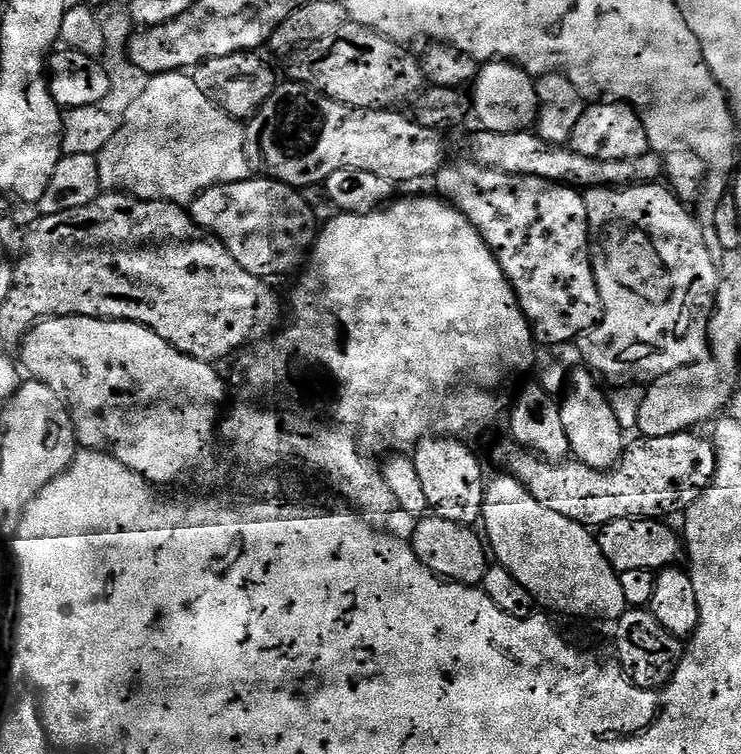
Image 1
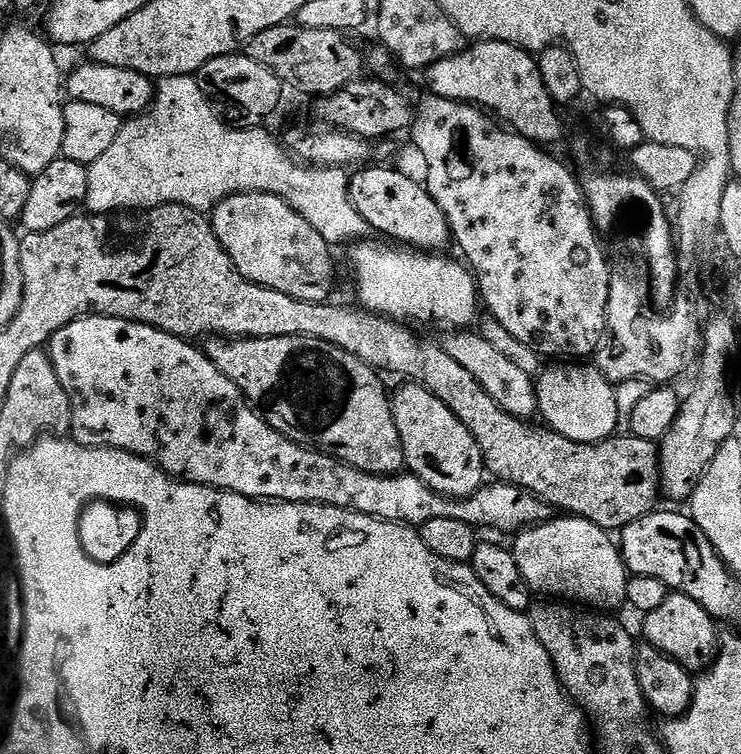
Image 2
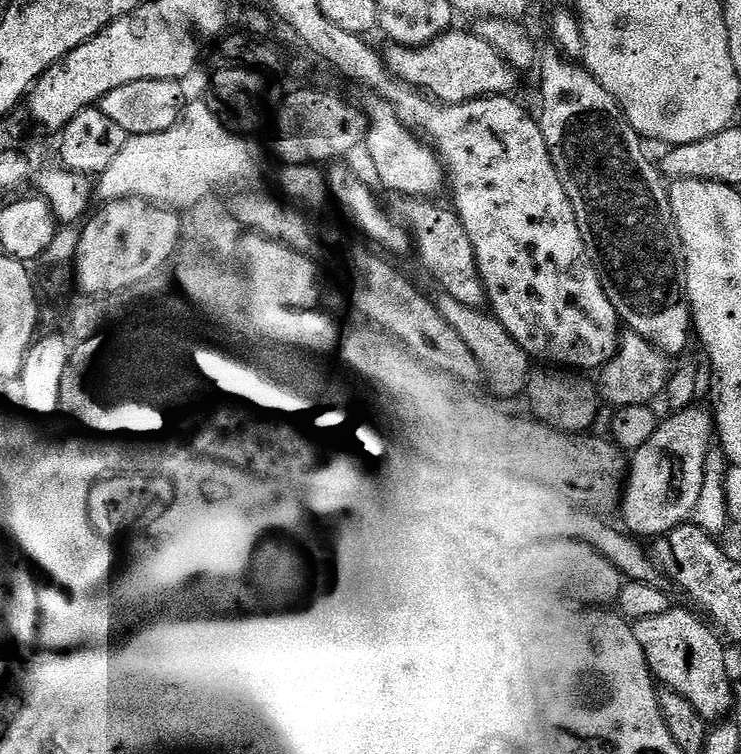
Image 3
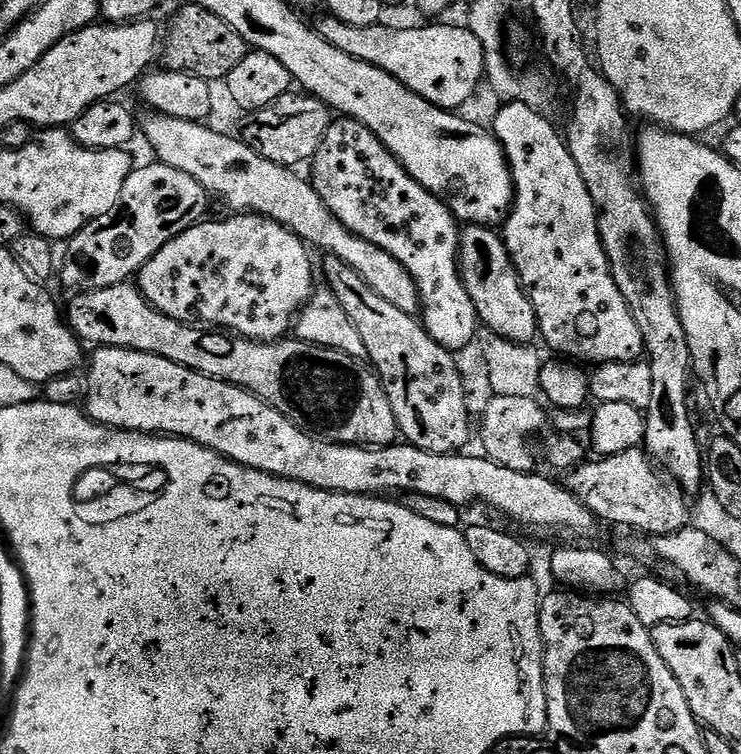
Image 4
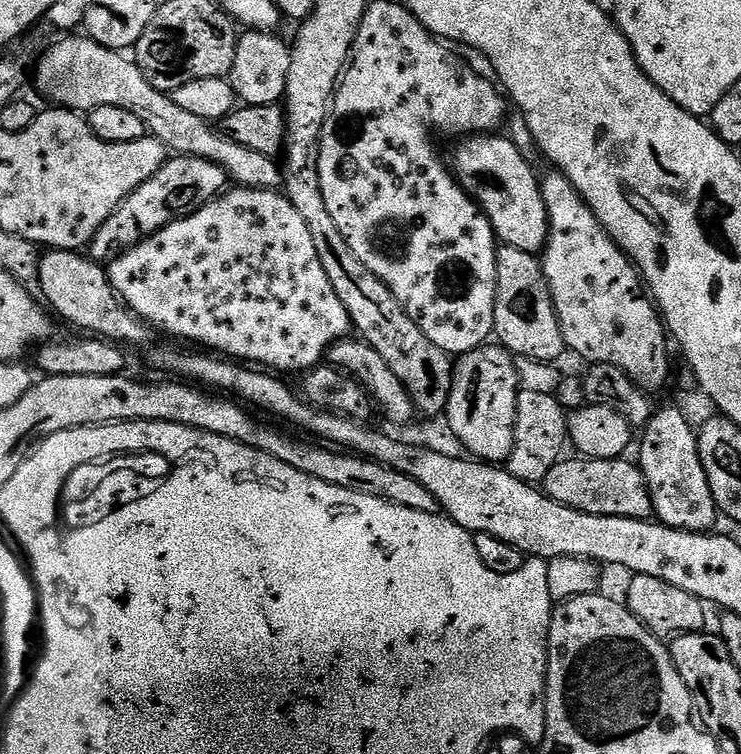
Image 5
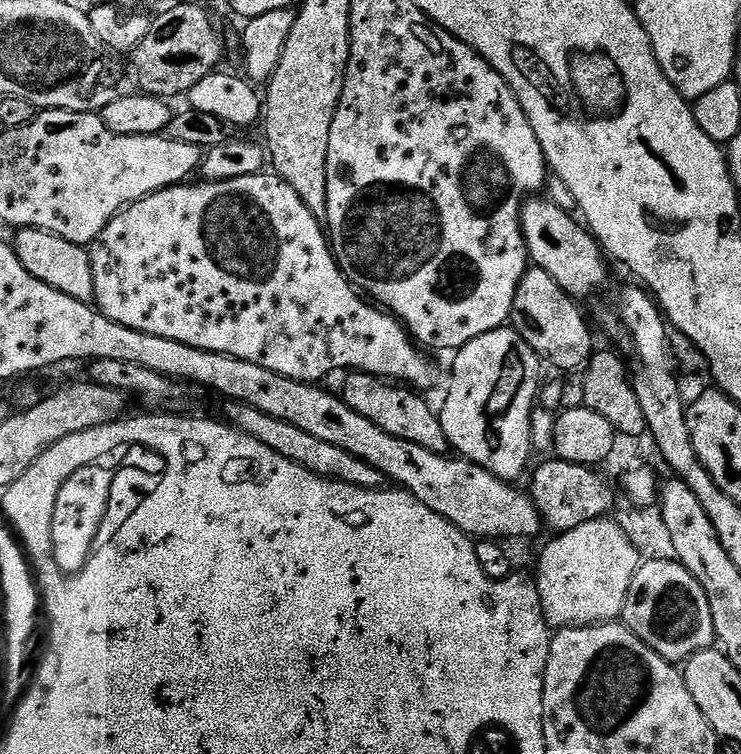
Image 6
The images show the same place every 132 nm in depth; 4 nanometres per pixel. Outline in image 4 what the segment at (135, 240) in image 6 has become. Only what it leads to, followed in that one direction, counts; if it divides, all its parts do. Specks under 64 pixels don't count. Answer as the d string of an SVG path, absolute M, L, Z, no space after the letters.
M232 214L229 220L212 220L193 224L186 231L178 234L175 238L167 241L164 246L148 262L141 266L138 273L138 287L140 293L145 296L163 316L178 318L184 324L195 325L199 322L204 326L215 326L220 330L227 330L235 335L244 336L247 340L283 340L289 335L294 321L300 315L305 304L312 299L314 283L312 284L312 260L308 257L309 245L305 244L300 237L293 234L290 228L279 224L277 220L271 220L269 216L255 214Z

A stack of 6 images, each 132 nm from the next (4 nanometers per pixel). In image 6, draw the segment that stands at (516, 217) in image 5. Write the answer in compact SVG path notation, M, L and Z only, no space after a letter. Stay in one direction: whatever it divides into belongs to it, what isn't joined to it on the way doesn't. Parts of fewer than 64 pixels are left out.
M529 199L520 214L531 263L546 270L546 274L550 274L550 278L554 278L554 282L558 282L558 286L562 286L569 296L581 298L594 295L608 280L609 261L599 240L573 213L563 212L559 203L547 204L540 199Z

